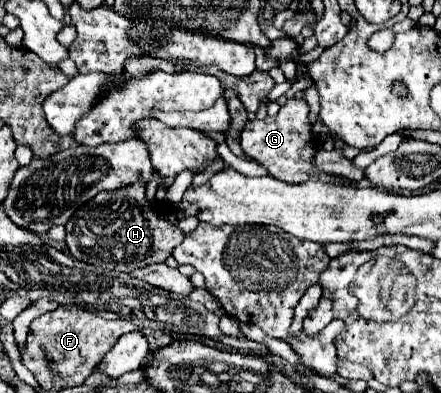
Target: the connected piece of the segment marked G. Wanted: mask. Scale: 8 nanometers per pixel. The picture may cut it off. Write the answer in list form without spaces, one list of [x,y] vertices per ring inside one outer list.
[[[289,99],[277,113],[275,119],[259,120],[254,119],[246,123],[242,133],[240,134],[241,147],[245,149],[245,153],[259,161],[269,175],[287,181],[287,183],[303,183],[307,179],[319,179],[319,181],[327,181],[333,183],[333,177],[327,173],[321,173],[313,167],[311,157],[317,151],[311,127],[309,127],[309,105],[305,99]]]

